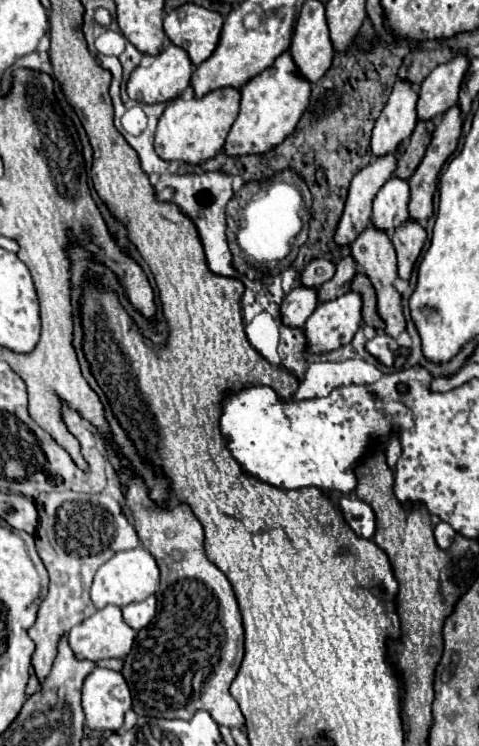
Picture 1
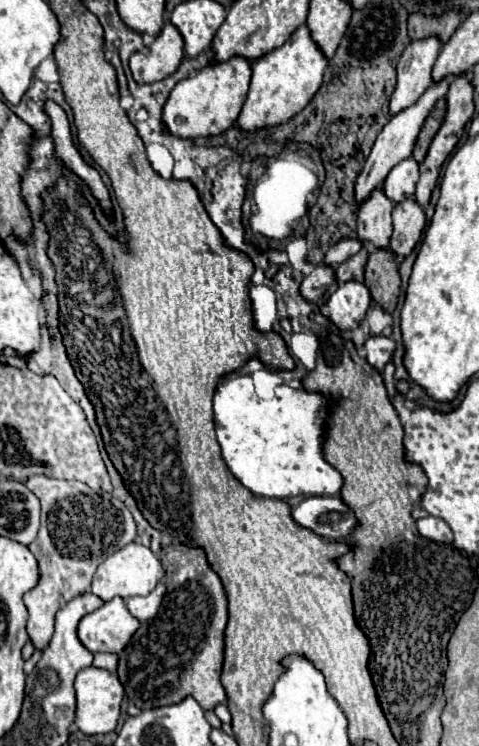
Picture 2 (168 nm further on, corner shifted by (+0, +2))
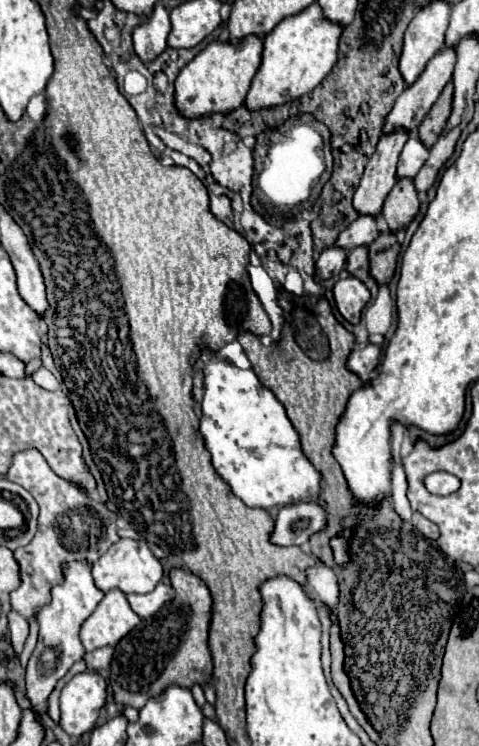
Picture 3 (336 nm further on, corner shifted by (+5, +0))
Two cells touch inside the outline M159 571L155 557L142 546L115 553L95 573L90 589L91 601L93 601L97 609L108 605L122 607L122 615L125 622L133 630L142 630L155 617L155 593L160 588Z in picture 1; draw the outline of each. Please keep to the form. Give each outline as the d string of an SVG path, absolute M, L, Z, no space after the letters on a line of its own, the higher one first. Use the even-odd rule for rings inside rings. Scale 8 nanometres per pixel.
M142 546L115 553L95 573L90 589L91 601L97 609L108 605L122 607L131 602L141 602L158 592L159 571L155 557Z
M151 595L141 602L131 602L127 606L122 606L122 615L133 630L139 631L147 626L155 617L156 596Z

